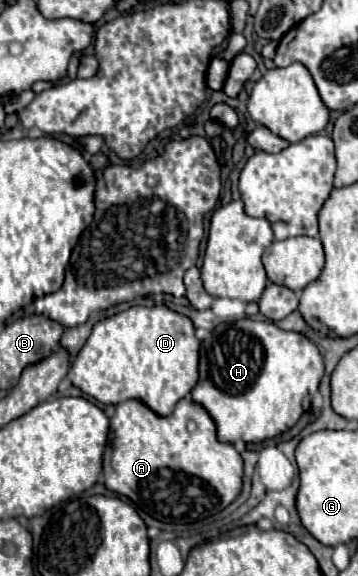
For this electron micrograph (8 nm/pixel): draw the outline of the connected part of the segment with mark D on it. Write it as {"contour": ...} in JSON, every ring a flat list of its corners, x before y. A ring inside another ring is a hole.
{"contour":[[133,306,129,310,123,310,123,312,117,312,115,316,109,316,101,322,95,324,91,336,87,338,85,346,79,350,79,358,75,358,73,366,69,368,69,380,73,382,73,386,77,386,83,394,87,396,93,396,95,400,103,402,103,404,121,404,125,400,139,400,141,404,145,404,149,410,153,410,157,416,169,416,175,408,175,404,183,398,189,396,189,392,195,388,197,384,197,364,199,364,199,340,195,338,195,328,193,328,193,322,187,318,187,316,181,316,165,306,153,306,153,308,147,308,147,306]]}

